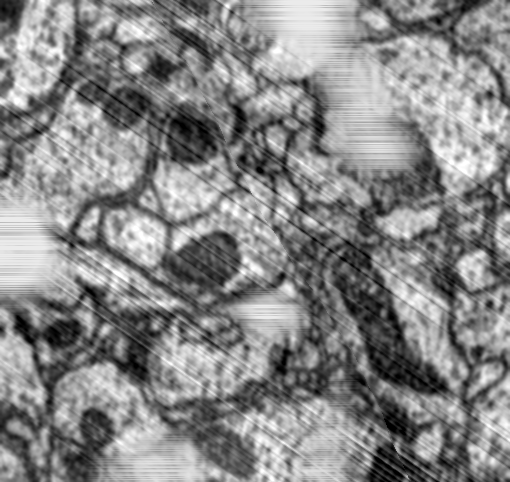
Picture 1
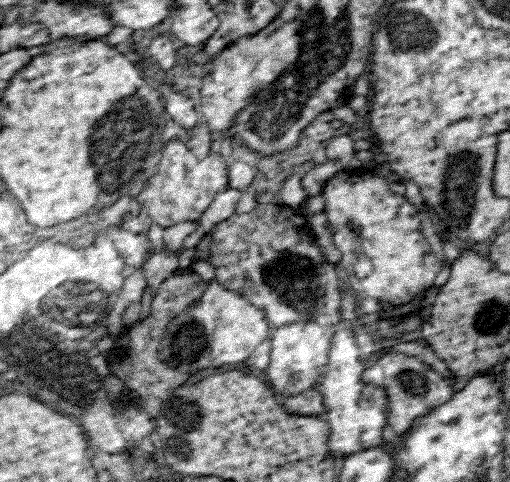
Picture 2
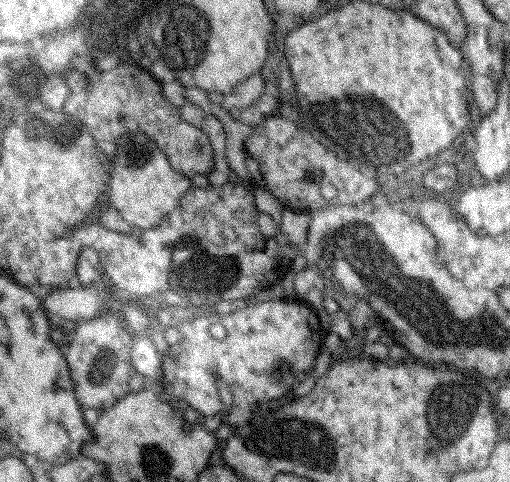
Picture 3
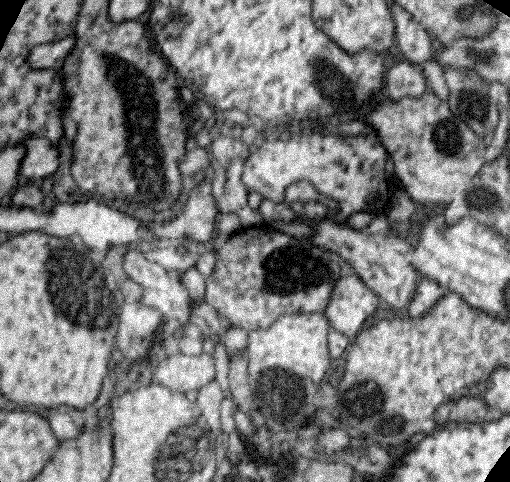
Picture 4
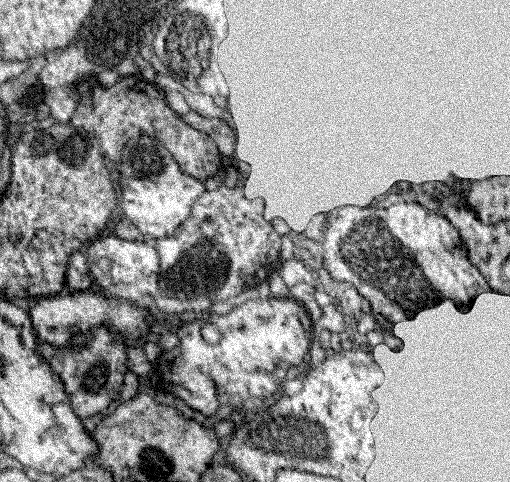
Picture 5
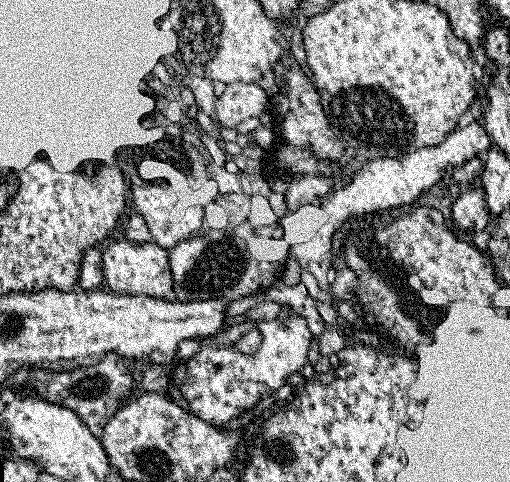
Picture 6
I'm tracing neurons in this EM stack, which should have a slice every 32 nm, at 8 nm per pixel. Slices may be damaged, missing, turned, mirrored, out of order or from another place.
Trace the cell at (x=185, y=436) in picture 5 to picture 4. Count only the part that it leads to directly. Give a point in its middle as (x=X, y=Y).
(x=439, y=159)

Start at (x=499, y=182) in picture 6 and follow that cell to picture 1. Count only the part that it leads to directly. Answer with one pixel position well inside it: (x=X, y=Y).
(x=509, y=234)

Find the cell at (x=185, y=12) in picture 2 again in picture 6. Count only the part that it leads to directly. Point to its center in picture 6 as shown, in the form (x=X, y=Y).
(x=468, y=213)

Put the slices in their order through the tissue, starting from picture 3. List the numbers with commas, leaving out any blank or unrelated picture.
3, 5, 2, 1, 4, 6

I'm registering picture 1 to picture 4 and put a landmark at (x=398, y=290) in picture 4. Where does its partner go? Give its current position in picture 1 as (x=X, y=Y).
(x=119, y=224)

